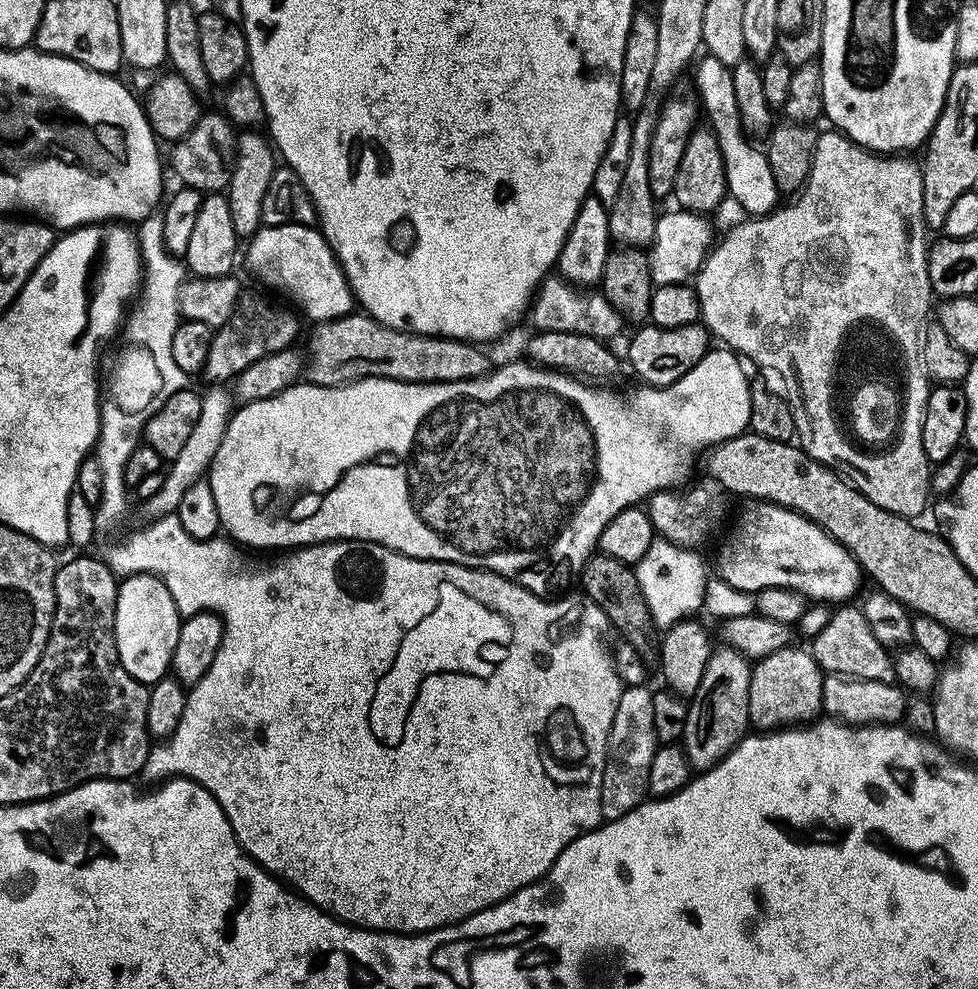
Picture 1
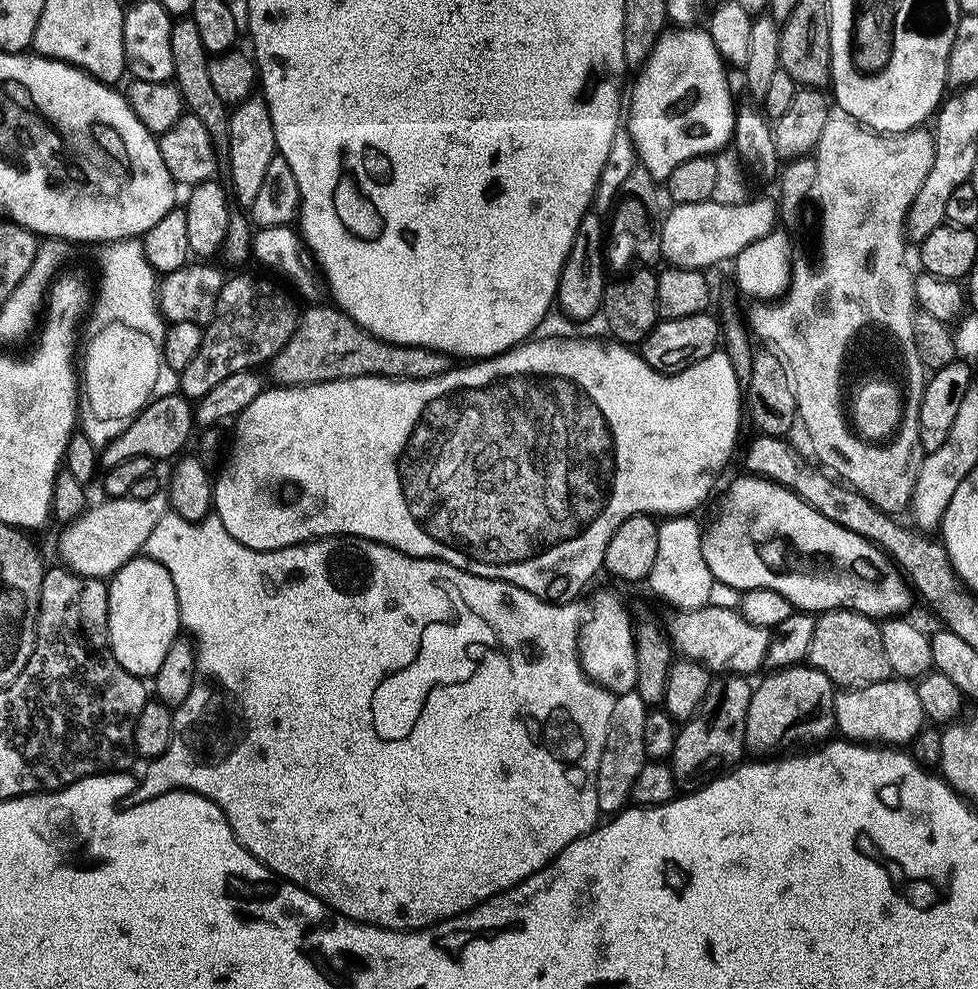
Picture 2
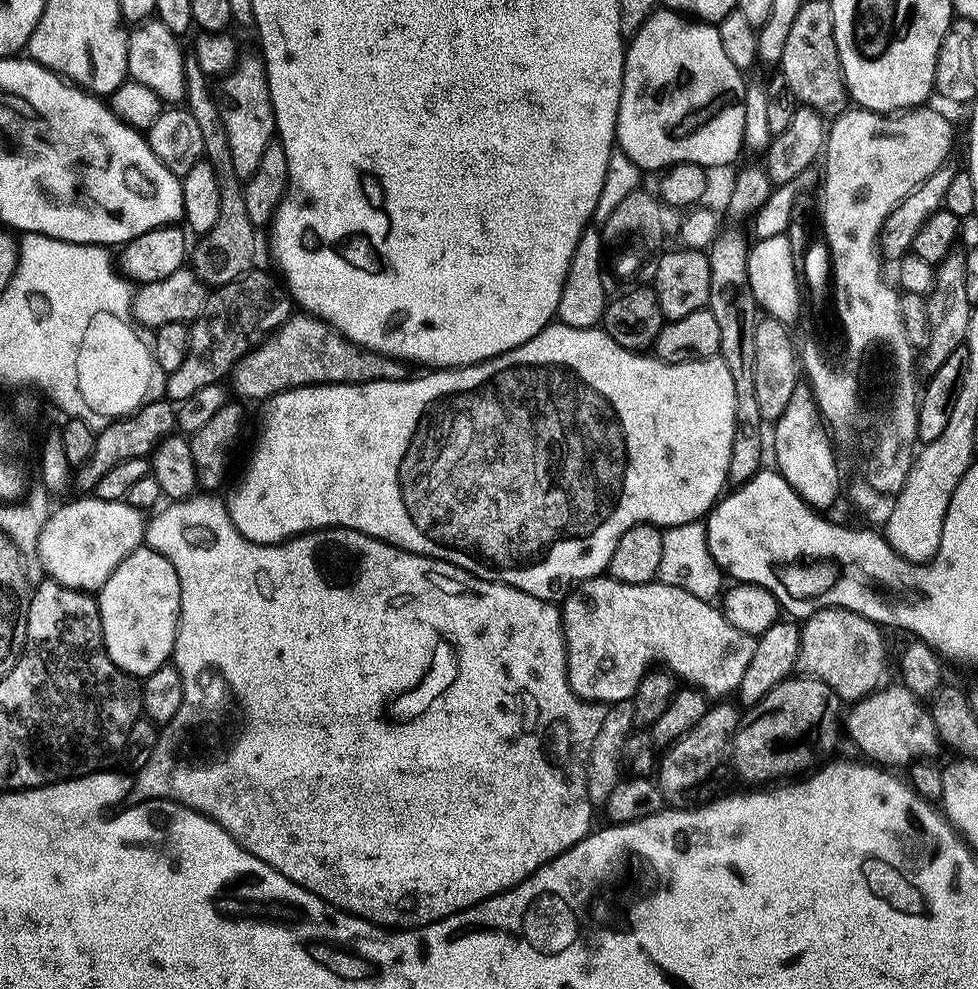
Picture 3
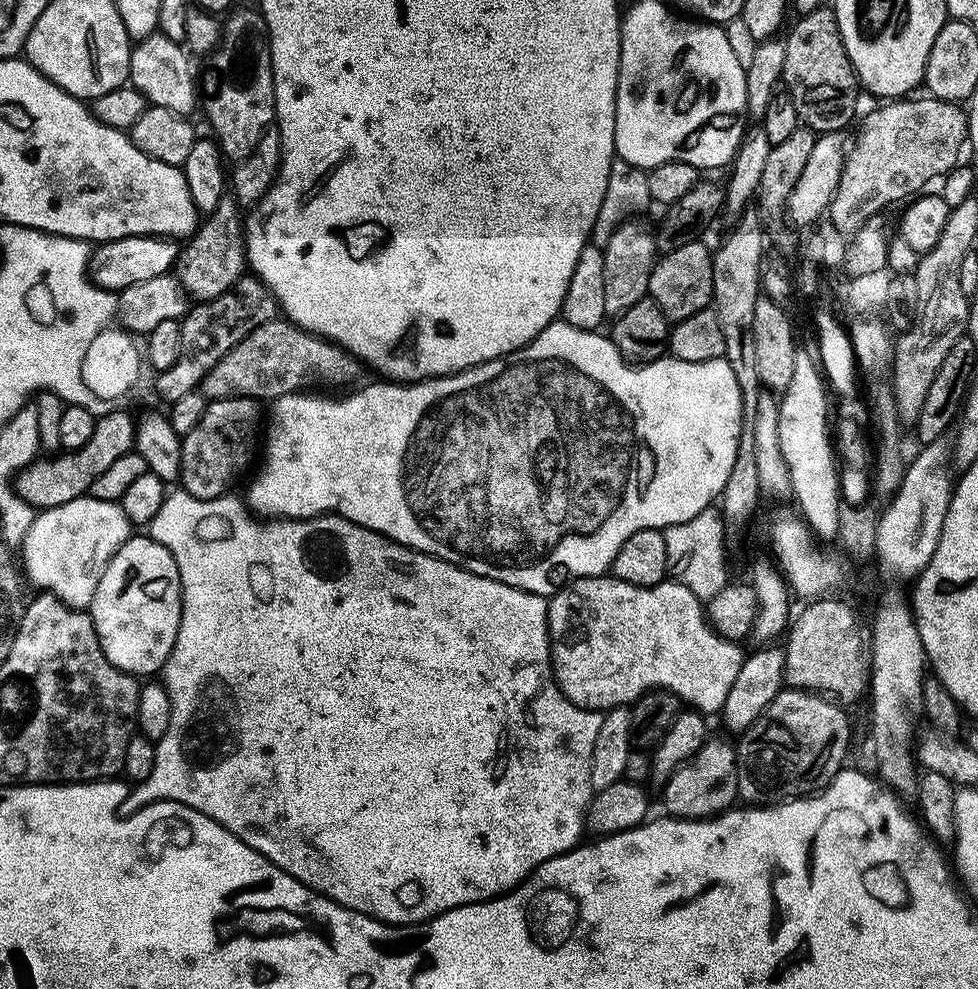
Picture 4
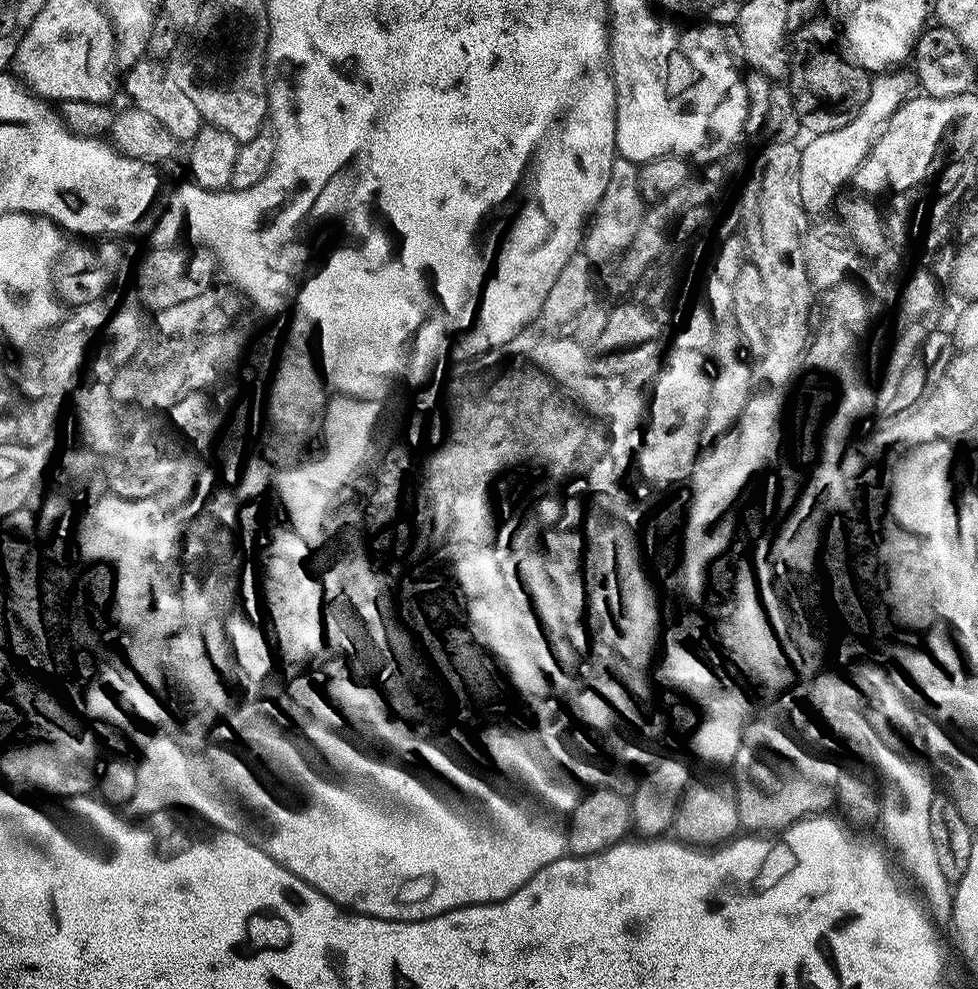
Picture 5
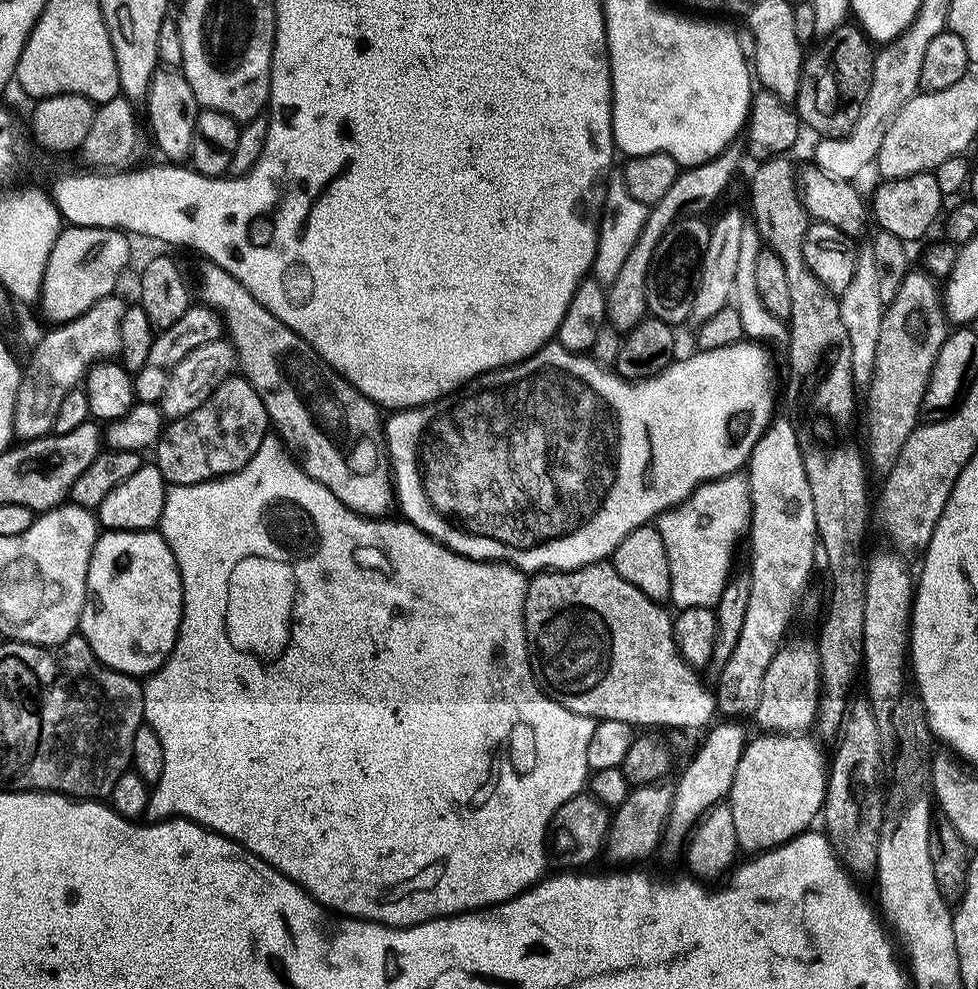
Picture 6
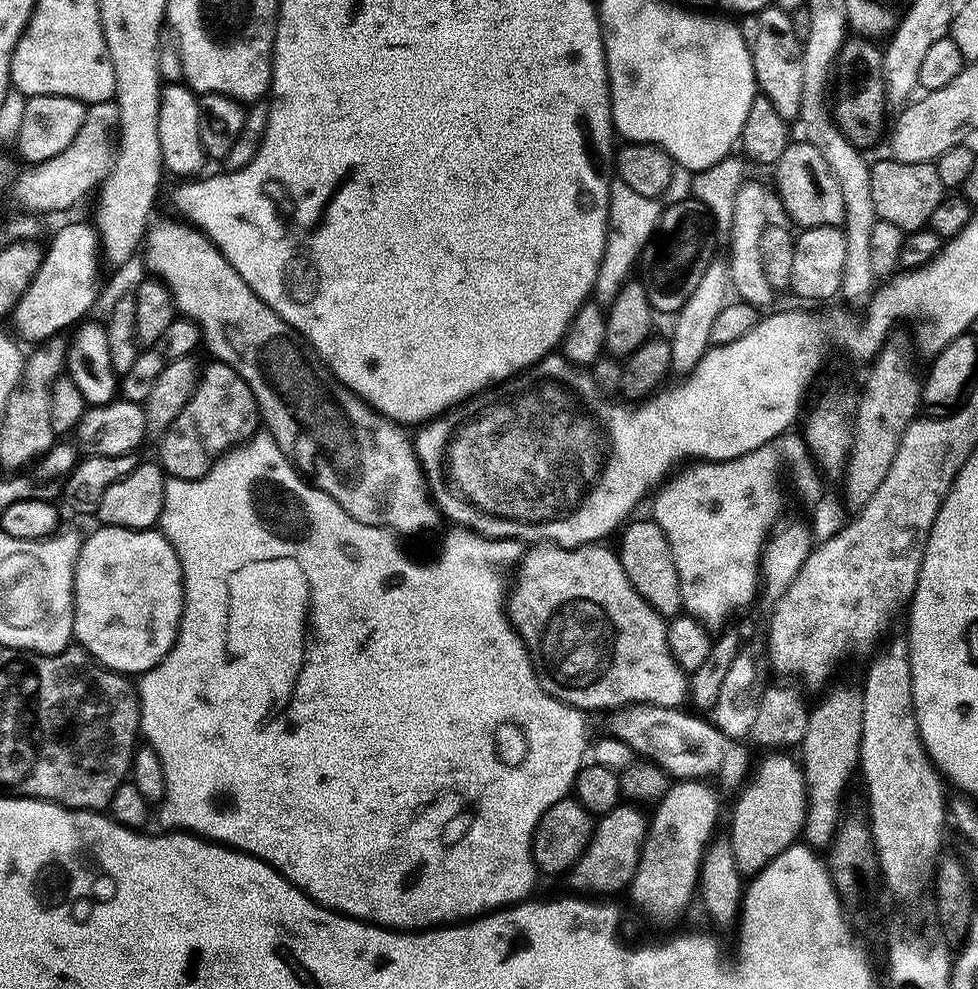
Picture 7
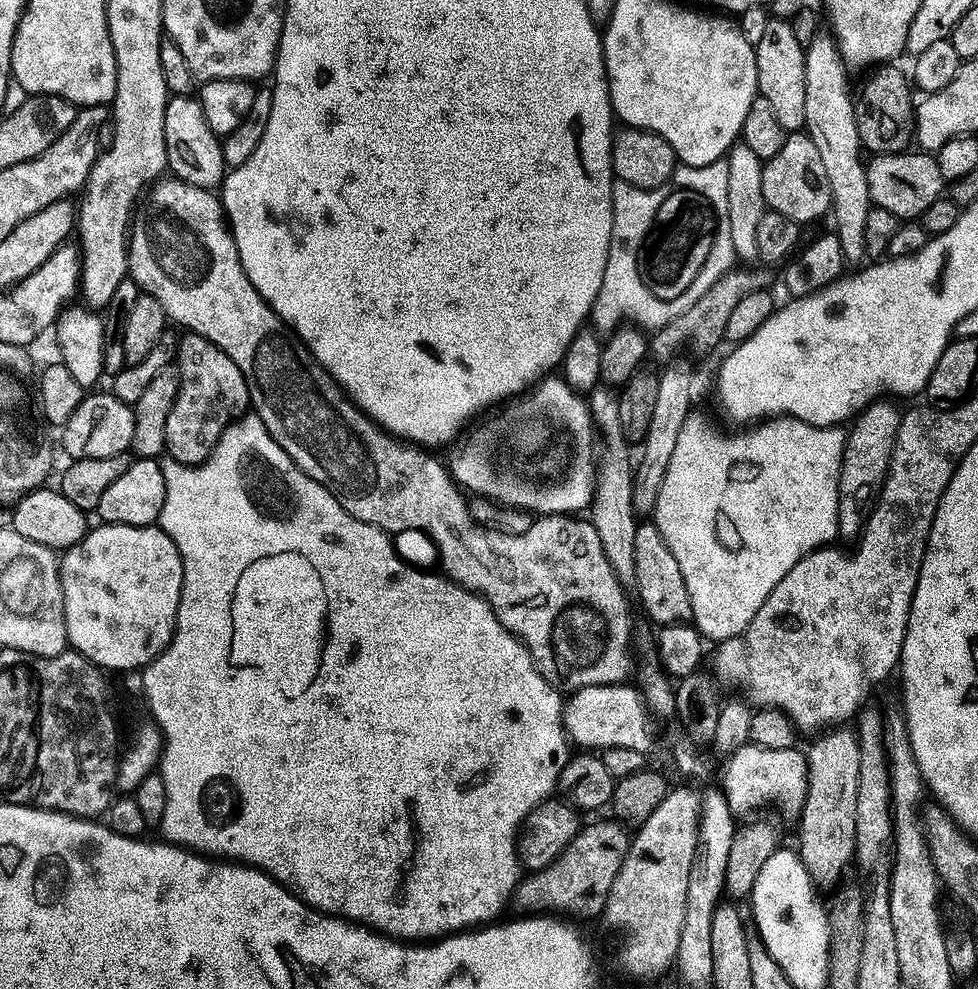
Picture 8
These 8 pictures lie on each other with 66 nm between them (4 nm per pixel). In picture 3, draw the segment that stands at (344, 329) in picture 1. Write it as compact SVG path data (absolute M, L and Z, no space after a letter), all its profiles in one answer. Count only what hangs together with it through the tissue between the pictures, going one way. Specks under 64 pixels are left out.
M307 314L293 315L288 323L276 329L266 342L253 347L240 357L234 369L236 392L241 401L267 402L293 388L318 388L325 384L375 384L403 382L409 379L410 368L403 360L379 356L350 343L332 325Z

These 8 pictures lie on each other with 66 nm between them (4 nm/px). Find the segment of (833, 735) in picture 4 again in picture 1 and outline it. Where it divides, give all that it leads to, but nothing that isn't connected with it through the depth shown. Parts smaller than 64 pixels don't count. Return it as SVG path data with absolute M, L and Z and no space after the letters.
M791 646L770 654L753 667L750 682L751 727L767 734L815 724L825 715L825 673L811 651Z

